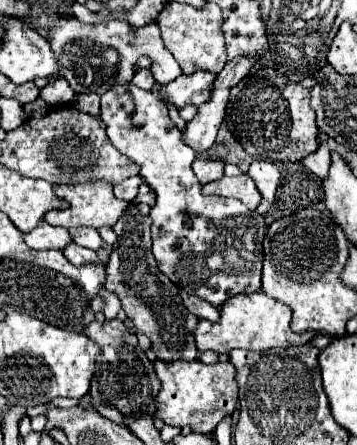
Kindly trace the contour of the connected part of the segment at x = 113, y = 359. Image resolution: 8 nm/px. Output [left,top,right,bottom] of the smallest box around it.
[82,319,160,417]

